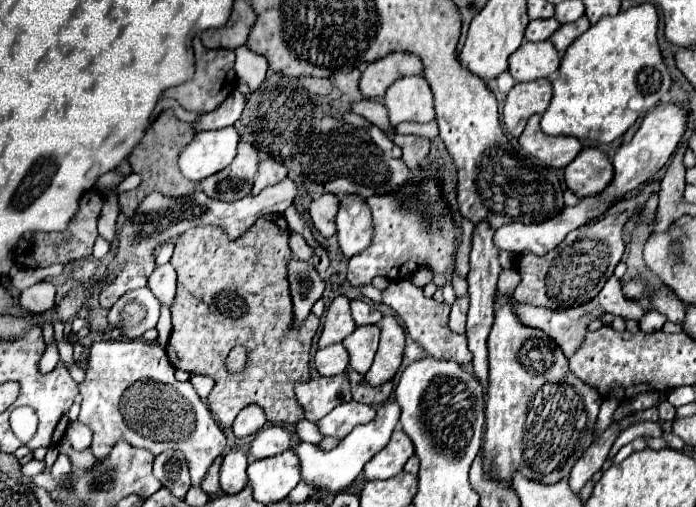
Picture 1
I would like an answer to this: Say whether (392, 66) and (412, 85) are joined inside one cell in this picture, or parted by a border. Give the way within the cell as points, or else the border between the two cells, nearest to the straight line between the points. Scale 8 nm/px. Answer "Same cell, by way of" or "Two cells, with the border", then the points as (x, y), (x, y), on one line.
Two cells, with the border (382, 100), (387, 90), (397, 80), (407, 76), (424, 76)

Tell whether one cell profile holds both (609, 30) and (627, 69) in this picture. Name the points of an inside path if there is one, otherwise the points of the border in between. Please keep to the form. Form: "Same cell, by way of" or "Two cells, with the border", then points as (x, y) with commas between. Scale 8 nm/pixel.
Same cell, by way of (605, 60), (626, 65)

